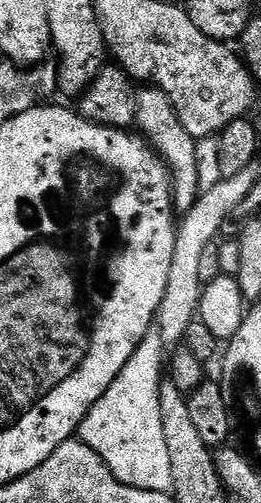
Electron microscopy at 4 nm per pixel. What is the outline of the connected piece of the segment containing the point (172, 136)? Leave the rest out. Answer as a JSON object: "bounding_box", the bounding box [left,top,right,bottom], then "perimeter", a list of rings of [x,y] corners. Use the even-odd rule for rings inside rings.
{"bounding_box":[135,85,202,213],"perimeter":[[[144,85],[136,91],[135,126],[139,134],[147,139],[162,162],[168,166],[168,175],[172,179],[173,208],[180,213],[189,211],[202,194],[198,185],[197,139],[190,137],[190,133],[186,133],[186,125],[178,121],[178,113],[170,97],[166,97],[166,93],[162,93],[160,87]]]}

